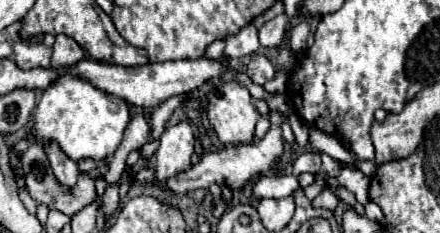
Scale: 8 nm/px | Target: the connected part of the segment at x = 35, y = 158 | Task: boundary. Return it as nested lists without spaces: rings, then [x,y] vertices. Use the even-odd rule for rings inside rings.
[[[35,141],[31,143],[31,147],[27,149],[27,153],[23,155],[23,169],[25,169],[25,187],[29,191],[29,195],[39,203],[39,205],[47,205],[49,209],[55,209],[55,211],[61,211],[65,215],[72,216],[81,211],[83,207],[91,205],[95,199],[97,199],[97,191],[95,191],[95,181],[99,177],[93,177],[93,175],[86,175],[80,173],[77,185],[73,189],[62,186],[57,183],[57,179],[53,177],[51,173],[51,167],[49,167],[49,161],[47,161],[47,155],[43,151],[43,147]]]

